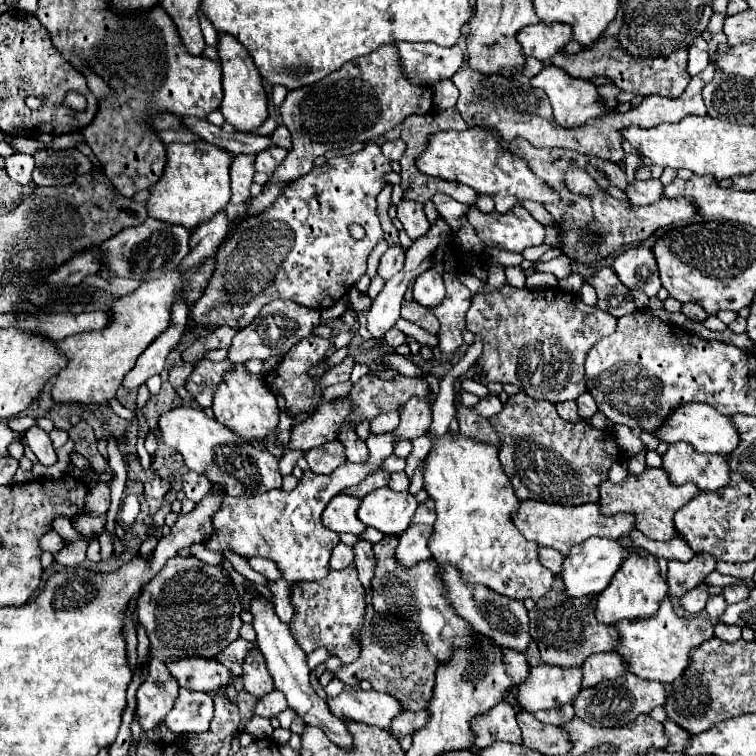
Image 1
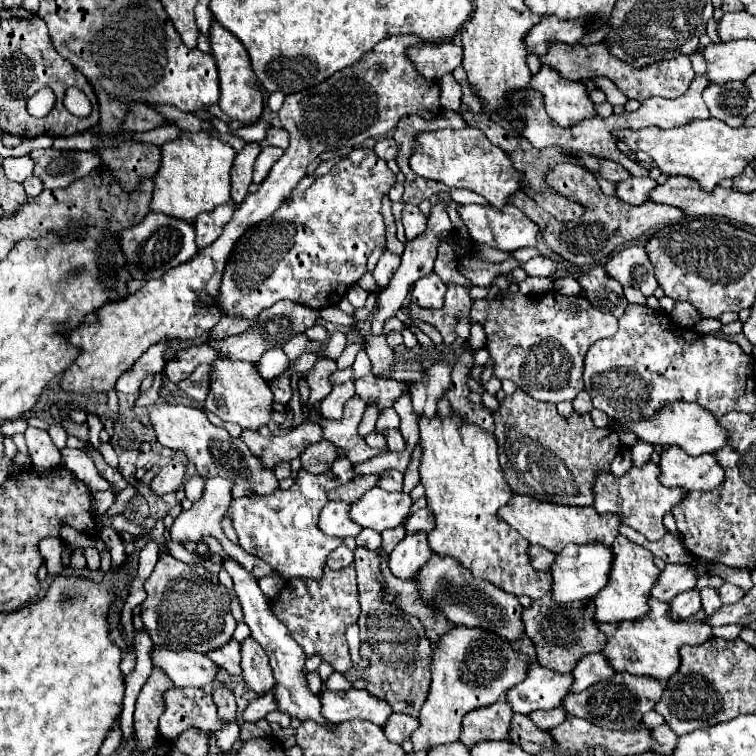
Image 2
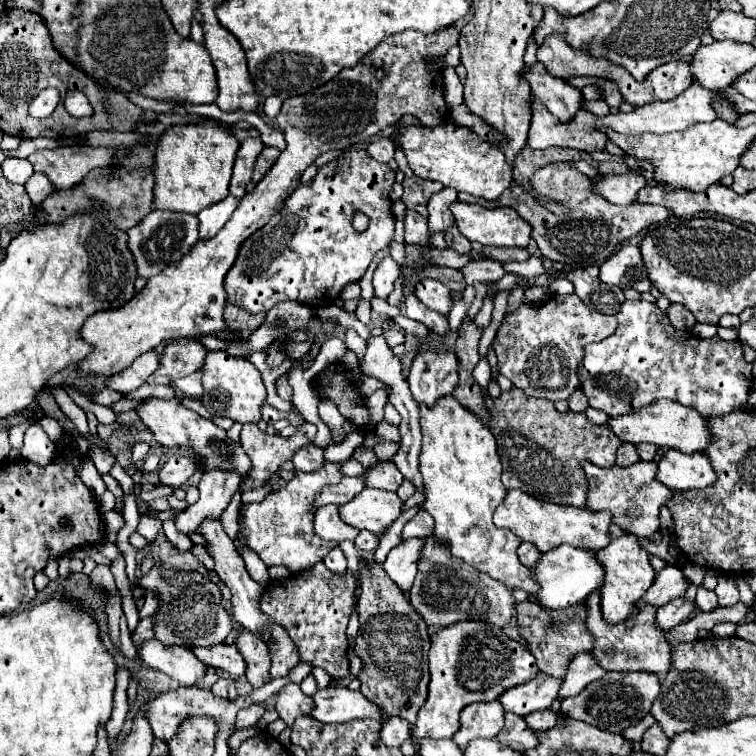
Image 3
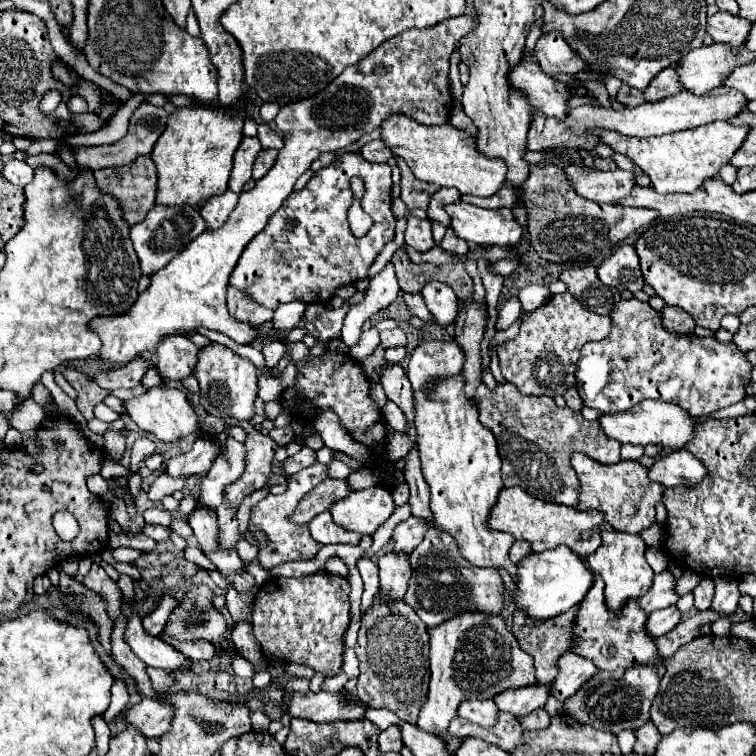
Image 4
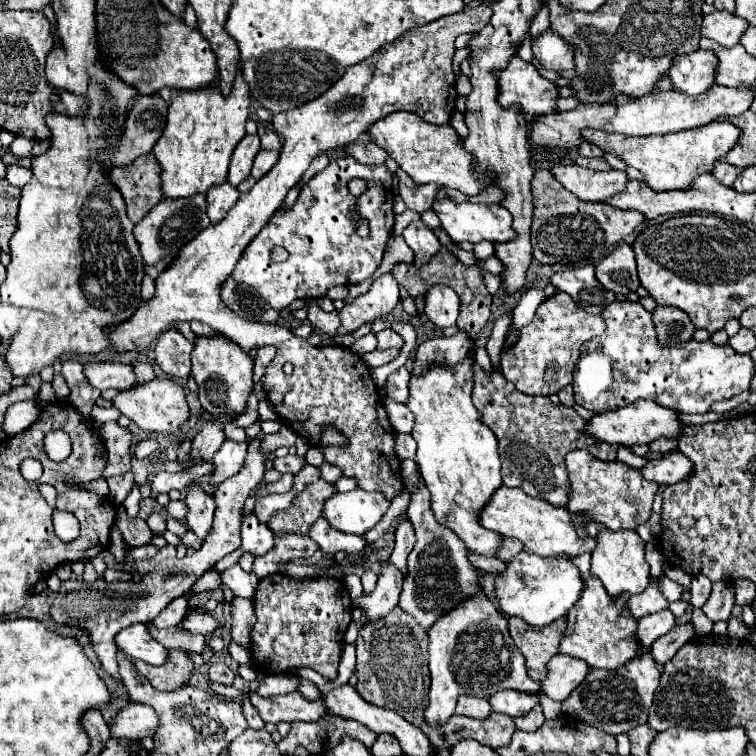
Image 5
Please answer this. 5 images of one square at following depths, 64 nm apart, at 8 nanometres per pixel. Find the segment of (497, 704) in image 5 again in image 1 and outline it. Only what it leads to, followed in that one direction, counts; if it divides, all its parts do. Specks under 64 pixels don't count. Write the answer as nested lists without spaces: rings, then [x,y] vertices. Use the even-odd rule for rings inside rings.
[[[548,664],[532,666],[526,682],[518,686],[516,710],[532,714],[536,710],[568,704],[580,692],[580,682],[580,668],[558,668]]]

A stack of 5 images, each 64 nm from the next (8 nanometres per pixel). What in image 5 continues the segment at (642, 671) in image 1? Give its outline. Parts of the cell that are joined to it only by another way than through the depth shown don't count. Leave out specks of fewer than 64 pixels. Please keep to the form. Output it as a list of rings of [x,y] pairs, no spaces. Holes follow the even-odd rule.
[[[580,554],[580,556],[572,558],[572,564],[580,570],[580,576],[584,578],[584,590],[582,590],[578,602],[566,614],[566,630],[560,640],[558,652],[580,658],[590,668],[606,668],[606,670],[620,668],[634,656],[642,654],[642,646],[636,642],[636,636],[634,636],[636,618],[632,618],[628,614],[628,610],[624,610],[628,594],[620,594],[620,598],[616,598],[616,602],[612,602],[612,598],[608,598],[608,592],[604,590],[602,582],[598,582],[590,574],[590,554]]]

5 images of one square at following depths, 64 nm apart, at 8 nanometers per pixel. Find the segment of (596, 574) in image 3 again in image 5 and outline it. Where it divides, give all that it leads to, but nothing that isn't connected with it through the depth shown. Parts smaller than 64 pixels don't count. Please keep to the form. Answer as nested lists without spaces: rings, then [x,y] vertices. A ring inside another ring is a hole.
[[[520,552],[510,562],[506,562],[504,572],[494,574],[494,598],[500,612],[506,616],[518,616],[534,628],[542,628],[558,618],[564,618],[580,598],[582,588],[584,582],[580,572],[566,556],[542,558]]]

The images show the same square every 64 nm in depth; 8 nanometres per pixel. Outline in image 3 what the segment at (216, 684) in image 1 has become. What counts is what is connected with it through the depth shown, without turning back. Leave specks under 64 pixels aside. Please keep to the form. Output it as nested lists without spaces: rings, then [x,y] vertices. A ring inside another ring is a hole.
[[[156,638],[146,640],[146,642],[140,644],[138,658],[146,666],[168,674],[170,678],[174,678],[182,686],[200,684],[200,680],[206,672],[206,664],[200,662],[188,648],[184,648],[184,646],[166,646]]]

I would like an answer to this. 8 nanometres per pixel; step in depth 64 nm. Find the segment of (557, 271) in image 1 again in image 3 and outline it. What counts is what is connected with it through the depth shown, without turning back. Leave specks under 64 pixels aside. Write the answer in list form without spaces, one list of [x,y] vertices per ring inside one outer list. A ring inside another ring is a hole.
[[[528,258],[526,262],[506,262],[504,270],[518,276],[526,276],[526,278],[536,278],[544,274],[544,264],[540,258]]]

